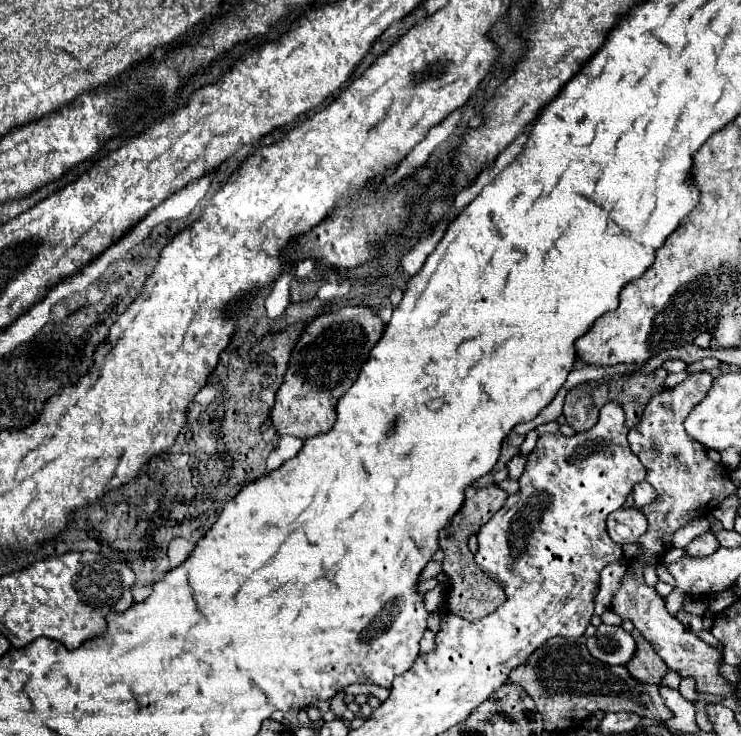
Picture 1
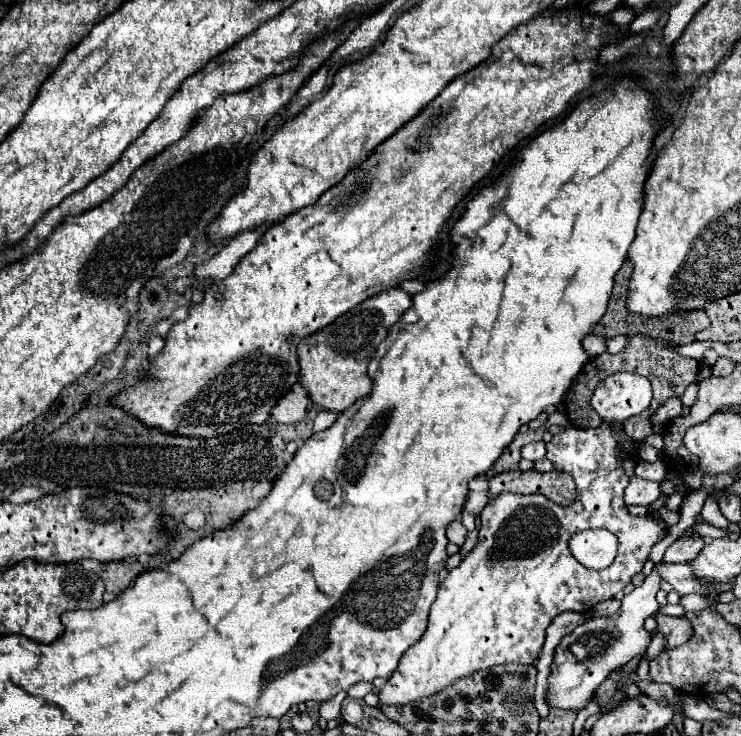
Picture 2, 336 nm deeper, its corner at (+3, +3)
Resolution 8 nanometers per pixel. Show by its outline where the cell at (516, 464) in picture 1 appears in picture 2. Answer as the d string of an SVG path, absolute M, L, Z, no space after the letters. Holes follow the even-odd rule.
M536 441L536 443L530 443L530 445L522 447L522 459L538 461L538 459L544 459L544 455L546 455L544 441Z

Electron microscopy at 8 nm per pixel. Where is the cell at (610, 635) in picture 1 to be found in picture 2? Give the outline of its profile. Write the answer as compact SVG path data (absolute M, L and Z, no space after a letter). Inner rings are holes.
M654 567L640 587L624 595L622 607L618 613L610 617L592 617L560 641L560 645L556 647L556 657L554 657L554 663L550 665L550 677L548 677L548 705L550 707L580 711L582 707L586 707L596 687L614 669L624 667L634 657L644 657L652 641L652 633L648 633L642 625L646 617L654 615L660 609L656 601L656 591L660 589L660 583L662 583L660 573Z

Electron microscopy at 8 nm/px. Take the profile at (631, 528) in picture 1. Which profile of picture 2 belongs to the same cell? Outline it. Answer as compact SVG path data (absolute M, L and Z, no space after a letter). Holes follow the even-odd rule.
M632 477L630 485L624 491L624 503L650 507L660 495L662 495L662 491L660 491L658 483L652 483L652 481L646 481L640 477Z

